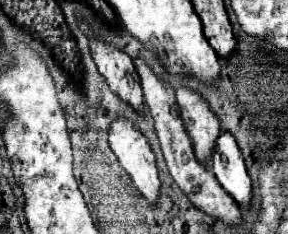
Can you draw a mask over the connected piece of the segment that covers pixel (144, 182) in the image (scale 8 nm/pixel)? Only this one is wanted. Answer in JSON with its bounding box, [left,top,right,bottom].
[108,119,160,205]

